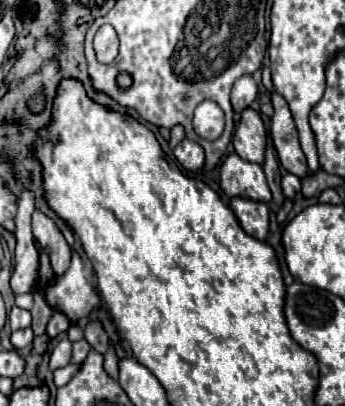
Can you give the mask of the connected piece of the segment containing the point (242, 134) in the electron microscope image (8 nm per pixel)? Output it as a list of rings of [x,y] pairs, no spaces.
[[[246,108],[242,112],[240,124],[232,138],[234,150],[242,160],[258,162],[264,160],[264,146],[266,146],[266,128],[260,118],[260,114],[252,108]]]

